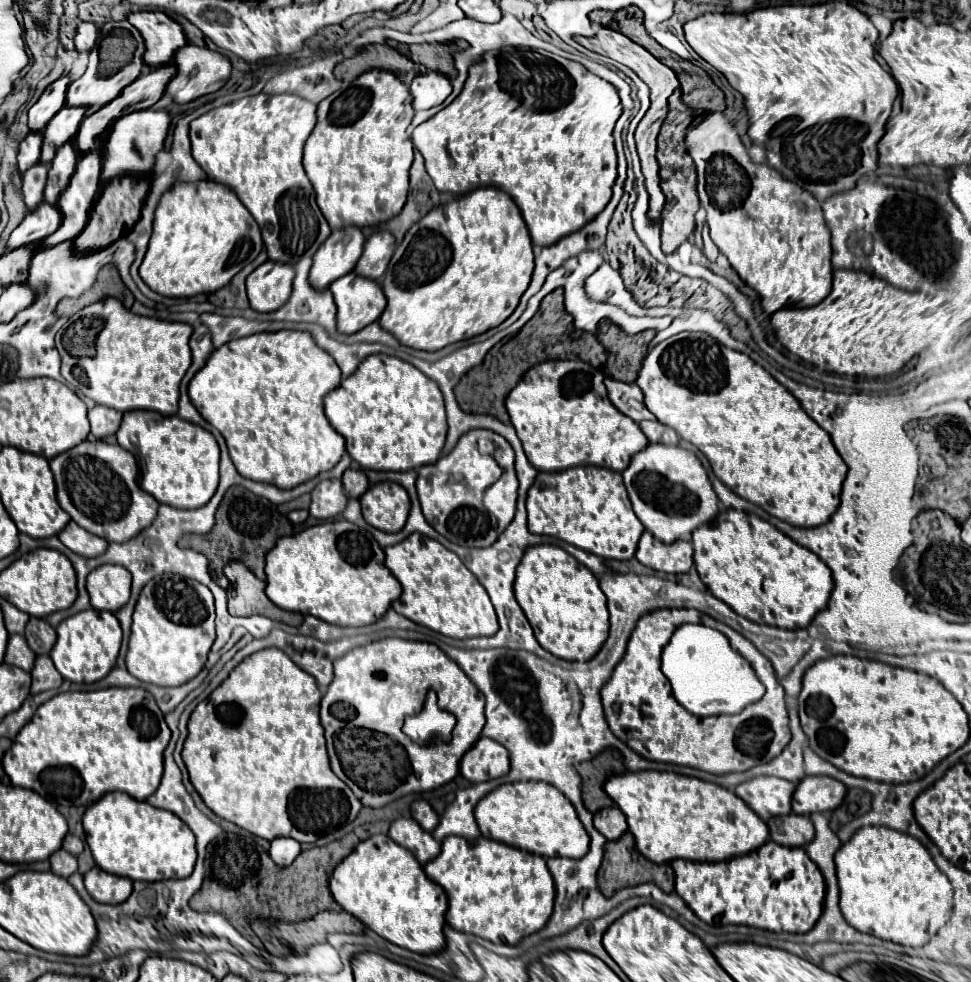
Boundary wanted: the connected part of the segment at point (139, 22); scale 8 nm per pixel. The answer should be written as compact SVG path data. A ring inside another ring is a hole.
M142 10L128 16L128 22L140 30L146 52L144 52L144 64L150 68L164 66L172 62L178 48L186 44L186 36L182 32L182 26L168 18L164 12L152 12Z

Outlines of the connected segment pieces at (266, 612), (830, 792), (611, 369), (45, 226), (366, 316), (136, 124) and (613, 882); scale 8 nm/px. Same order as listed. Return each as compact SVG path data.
M228 562L224 566L224 574L230 580L228 586L228 612L232 616L252 616L252 614L262 614L272 620L286 622L290 626L300 626L302 624L302 614L298 612L288 612L278 608L268 600L264 594L264 582L256 578L246 564L242 562Z
M806 776L796 786L792 796L794 814L812 814L812 812L830 812L840 806L846 794L846 786L828 776Z
M614 324L608 328L608 332L598 334L598 340L608 350L608 362L604 370L606 376L616 378L620 382L634 382L640 364L648 352L648 344L654 336L654 330L644 330L636 336L630 336Z
M42 202L36 210L32 210L24 216L24 220L18 224L16 230L12 230L12 234L6 242L6 252L40 242L46 236L50 236L52 232L56 232L58 226L60 226L60 210Z
M354 272L332 282L330 290L338 306L338 332L344 334L354 334L370 322L378 320L386 304L386 296L380 284L364 276L354 276Z
M146 108L144 112L132 112L122 116L110 134L110 140L102 152L102 184L112 180L112 176L148 176L154 168L156 154L162 150L166 132L170 126L170 116L164 110Z
M620 836L618 842L606 842L604 846L604 860L602 860L602 868L598 870L598 888L600 892L610 898L618 888L624 886L634 886L634 884L642 884L642 882L654 882L656 886L660 886L664 892L672 892L674 890L674 872L668 864L652 864L650 860L646 860L644 856L638 854L638 850L632 844L632 836Z

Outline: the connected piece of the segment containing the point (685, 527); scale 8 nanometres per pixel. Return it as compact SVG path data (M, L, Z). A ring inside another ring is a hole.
M648 444L642 452L632 456L622 476L636 516L650 534L666 544L682 538L688 540L700 524L712 520L720 510L718 496L712 490L702 462L694 452L680 446Z

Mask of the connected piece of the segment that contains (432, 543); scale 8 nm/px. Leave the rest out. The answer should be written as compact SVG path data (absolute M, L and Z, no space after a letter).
M410 534L400 544L384 548L384 552L388 570L402 584L400 598L392 602L392 608L398 614L450 638L492 636L498 630L496 610L488 592L462 560L440 542L424 534Z

